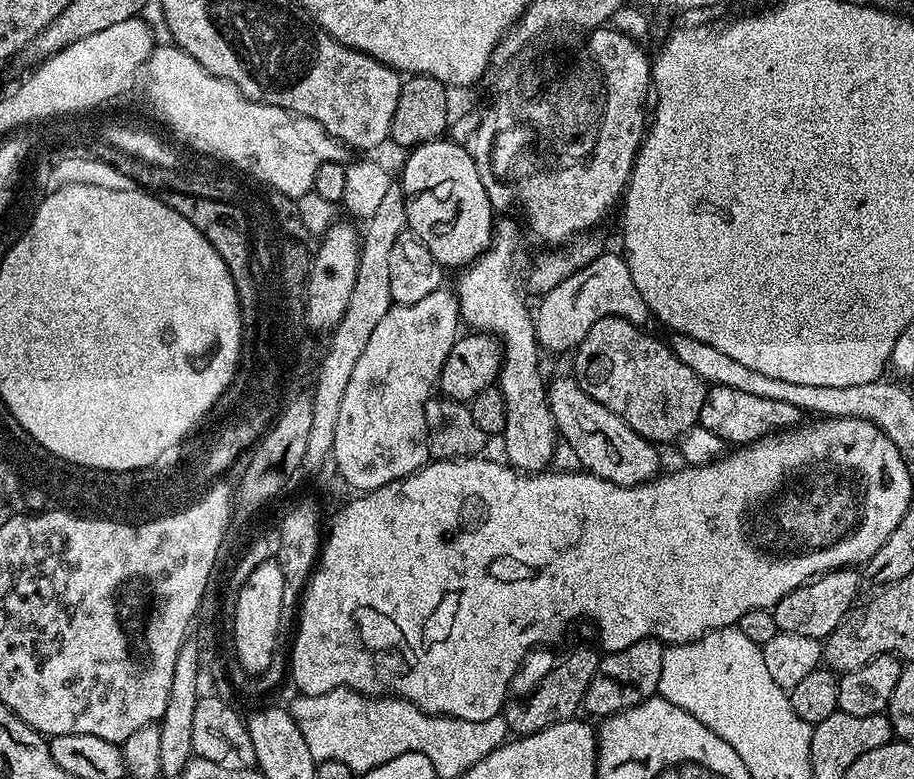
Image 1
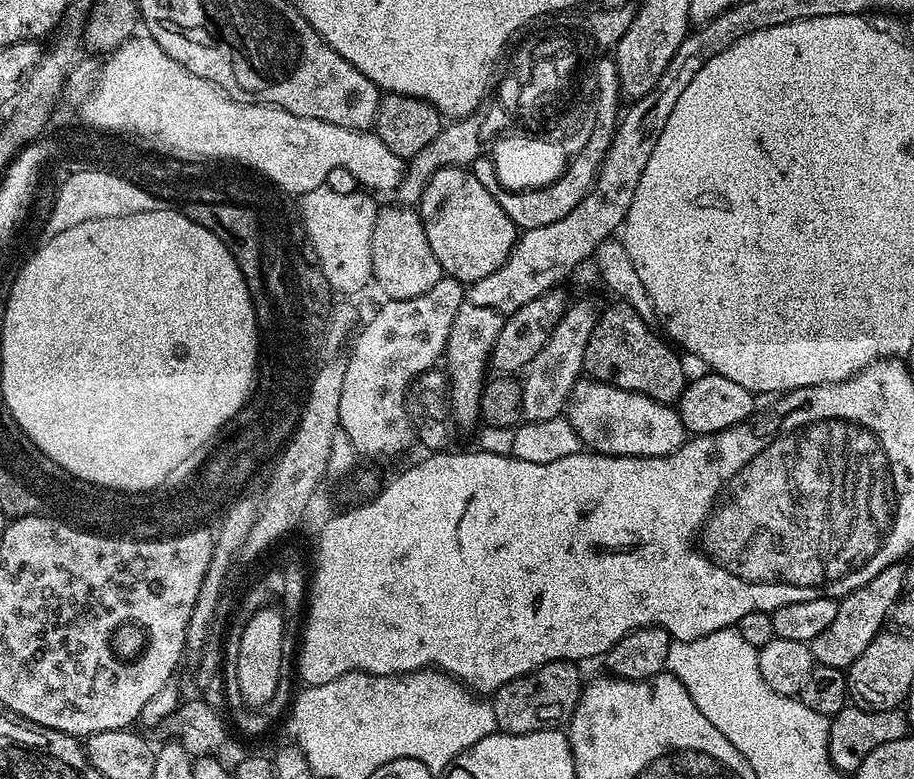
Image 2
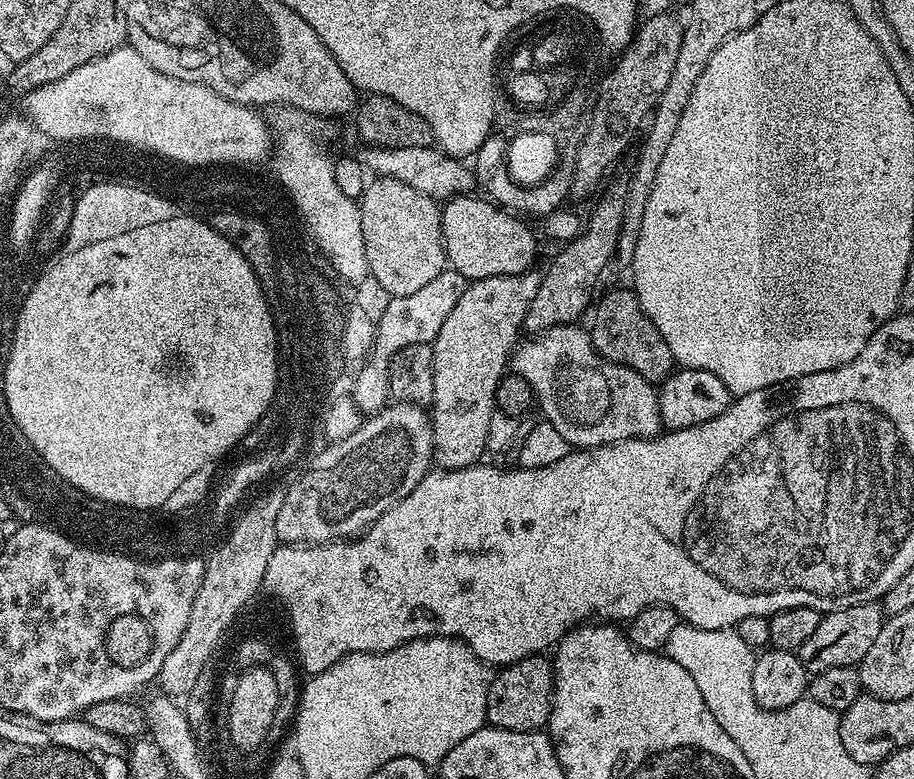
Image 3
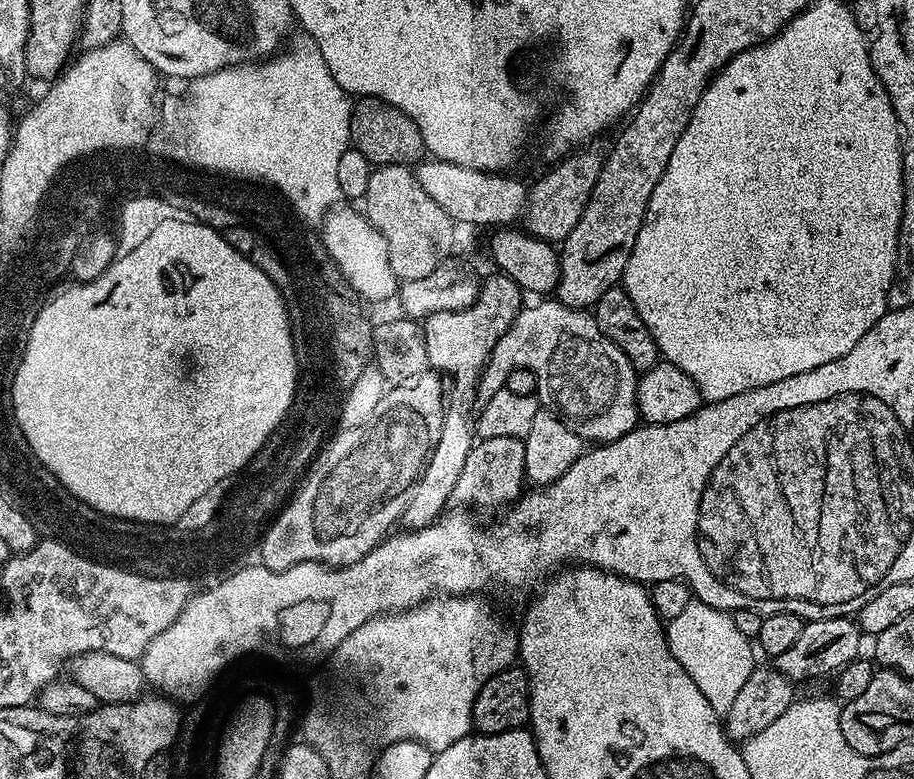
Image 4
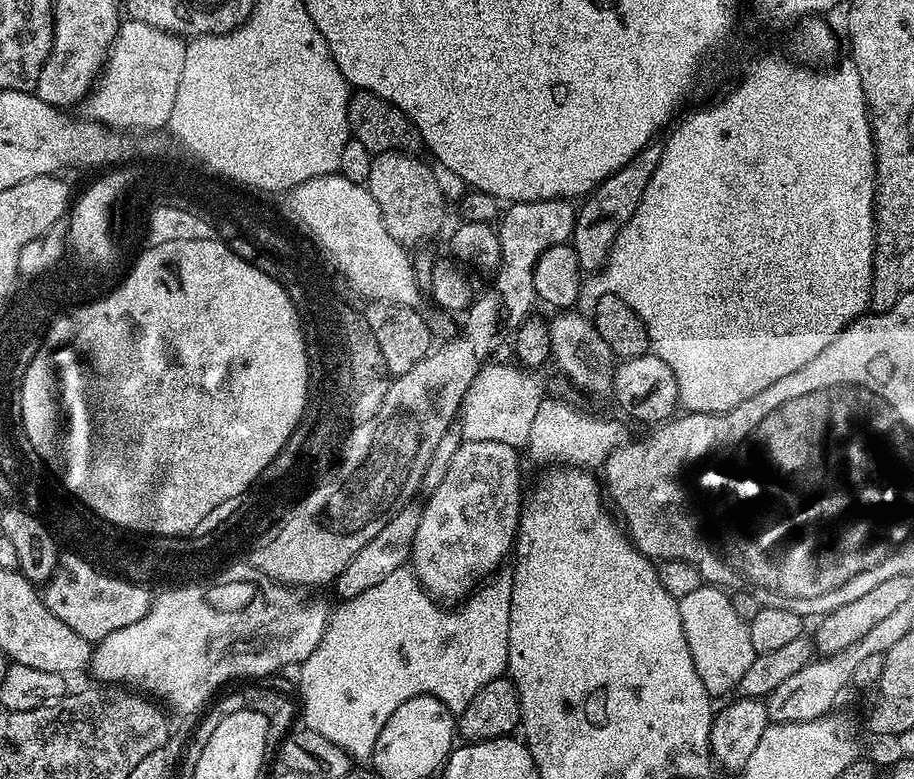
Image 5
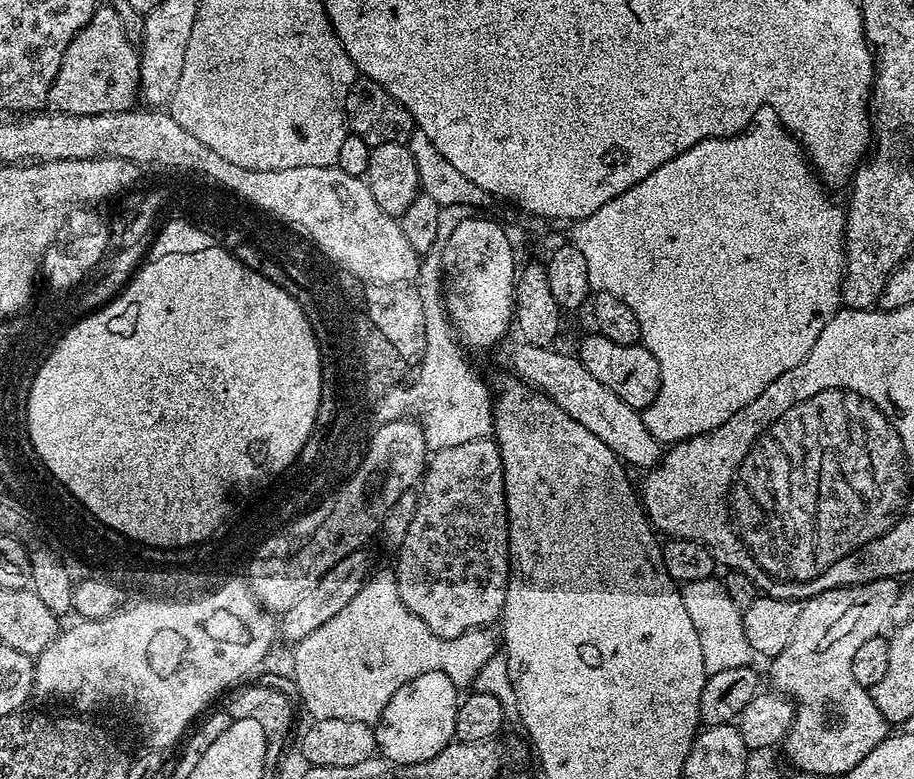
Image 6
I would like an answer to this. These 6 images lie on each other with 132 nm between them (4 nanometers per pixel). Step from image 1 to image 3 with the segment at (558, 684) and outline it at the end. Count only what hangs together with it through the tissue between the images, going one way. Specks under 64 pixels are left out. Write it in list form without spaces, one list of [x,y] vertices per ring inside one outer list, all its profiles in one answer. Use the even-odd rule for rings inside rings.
[[[544,654],[503,665],[493,675],[486,694],[487,723],[493,728],[515,732],[541,731],[547,725],[552,709],[553,675],[553,661]]]

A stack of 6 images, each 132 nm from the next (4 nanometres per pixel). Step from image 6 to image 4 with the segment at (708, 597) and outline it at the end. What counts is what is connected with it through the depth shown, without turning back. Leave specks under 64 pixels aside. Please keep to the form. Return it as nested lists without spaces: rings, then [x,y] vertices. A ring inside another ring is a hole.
[[[693,599],[692,604],[686,606],[686,610],[682,610],[682,614],[678,614],[678,618],[667,621],[666,635],[668,649],[674,658],[678,658],[678,666],[682,666],[682,670],[686,670],[686,674],[690,674],[690,678],[694,678],[694,686],[698,686],[698,690],[702,690],[706,702],[710,702],[710,706],[717,714],[727,714],[734,706],[734,698],[738,698],[738,690],[742,690],[742,686],[746,686],[746,678],[750,678],[754,667],[753,641],[748,640],[746,634],[741,634],[738,626],[734,626],[732,612],[723,608],[706,606],[702,601]]]

